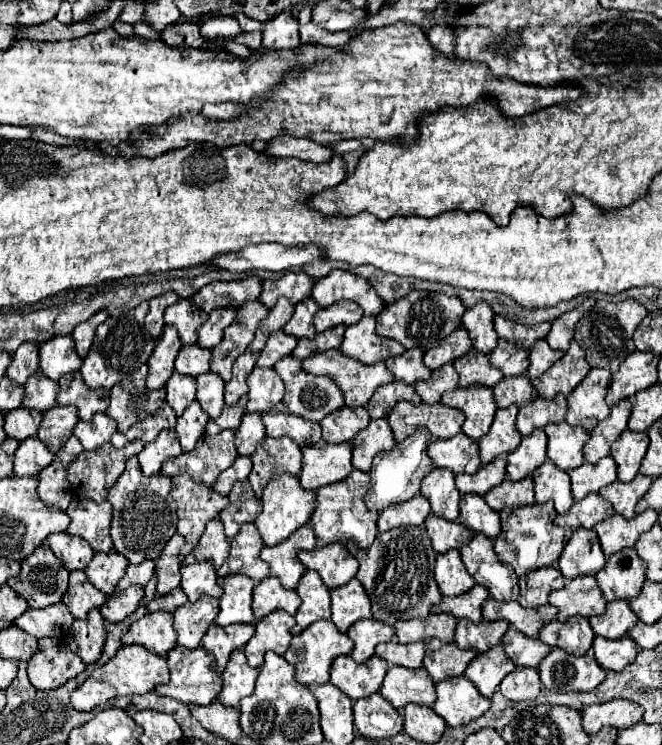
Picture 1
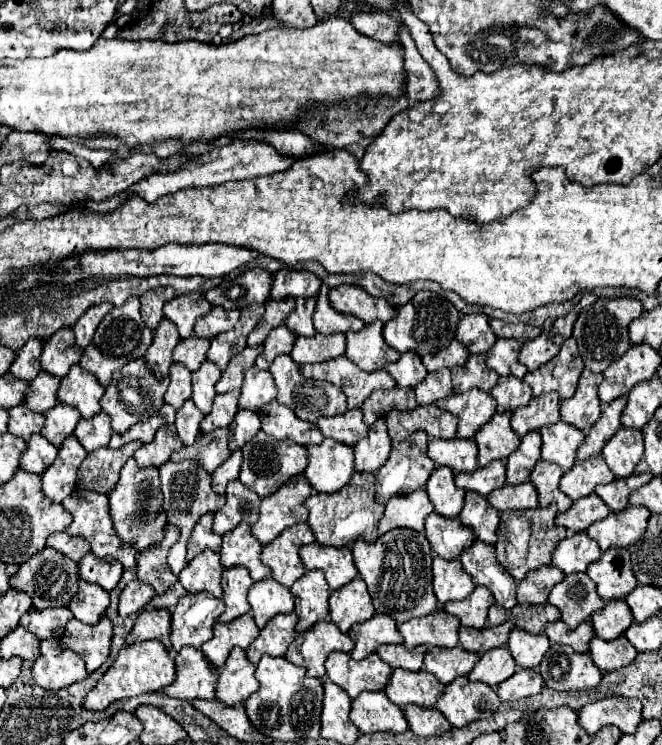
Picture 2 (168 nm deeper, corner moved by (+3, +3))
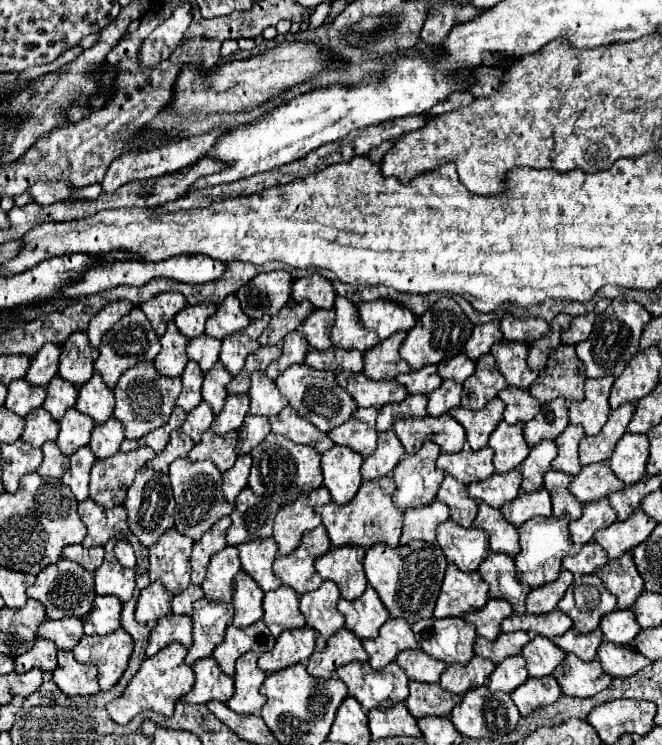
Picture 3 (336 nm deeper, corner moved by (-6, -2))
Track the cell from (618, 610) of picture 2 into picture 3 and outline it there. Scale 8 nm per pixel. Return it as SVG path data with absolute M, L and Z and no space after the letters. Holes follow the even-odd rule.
M616 609L604 615L600 621L600 629L606 641L618 643L618 645L628 645L642 631L632 609Z

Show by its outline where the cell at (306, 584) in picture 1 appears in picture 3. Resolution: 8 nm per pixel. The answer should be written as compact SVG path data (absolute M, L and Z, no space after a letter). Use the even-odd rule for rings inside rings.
M324 581L316 591L308 591L300 597L300 609L306 617L306 625L318 631L316 649L324 649L328 637L344 627L344 617L338 613L336 605L340 591L334 581Z

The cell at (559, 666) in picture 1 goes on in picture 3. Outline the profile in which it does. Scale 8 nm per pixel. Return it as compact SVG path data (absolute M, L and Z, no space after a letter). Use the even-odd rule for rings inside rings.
M572 653L564 657L552 675L558 681L562 693L570 697L594 697L612 681L612 677L602 671L600 661L586 663Z

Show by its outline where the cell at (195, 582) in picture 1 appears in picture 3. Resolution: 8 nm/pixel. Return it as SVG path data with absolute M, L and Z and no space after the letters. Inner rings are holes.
M226 547L212 555L204 583L200 585L206 599L230 603L232 601L232 579L240 571L240 559L234 547Z

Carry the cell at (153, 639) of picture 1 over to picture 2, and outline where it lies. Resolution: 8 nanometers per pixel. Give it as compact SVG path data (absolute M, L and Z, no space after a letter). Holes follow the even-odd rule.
M143 610L127 636L127 644L135 644L141 640L159 640L165 644L167 650L171 650L171 612L169 610Z

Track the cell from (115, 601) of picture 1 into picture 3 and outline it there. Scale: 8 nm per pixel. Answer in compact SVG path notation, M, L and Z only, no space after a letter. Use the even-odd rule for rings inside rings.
M150 583L146 589L140 591L136 603L136 621L140 623L156 623L160 617L170 613L172 597L162 585Z

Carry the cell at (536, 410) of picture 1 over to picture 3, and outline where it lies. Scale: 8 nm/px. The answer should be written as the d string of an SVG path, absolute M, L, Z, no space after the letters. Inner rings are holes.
M564 397L544 403L540 413L524 423L524 439L530 447L538 445L542 439L556 439L560 431L568 427L568 407Z

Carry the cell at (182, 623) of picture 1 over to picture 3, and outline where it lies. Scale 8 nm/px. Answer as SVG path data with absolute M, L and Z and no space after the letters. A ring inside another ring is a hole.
M198 599L192 609L194 643L188 649L184 661L192 665L202 657L210 657L212 651L222 643L228 625L232 625L232 617L234 617L232 603Z

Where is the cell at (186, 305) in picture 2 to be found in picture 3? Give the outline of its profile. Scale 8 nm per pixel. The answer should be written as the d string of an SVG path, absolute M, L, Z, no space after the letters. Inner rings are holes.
M200 303L200 305L186 305L180 313L176 313L174 323L188 339L196 339L204 333L206 319L216 311L216 303Z

